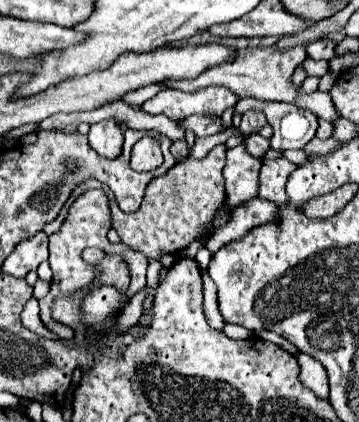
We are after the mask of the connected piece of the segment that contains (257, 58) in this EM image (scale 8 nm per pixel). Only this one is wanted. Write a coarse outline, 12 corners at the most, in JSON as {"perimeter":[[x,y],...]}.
{"perimeter":[[306,48],[238,50],[232,62],[168,88],[226,86],[238,98],[294,102],[332,122],[328,92],[303,93],[290,76]]}

